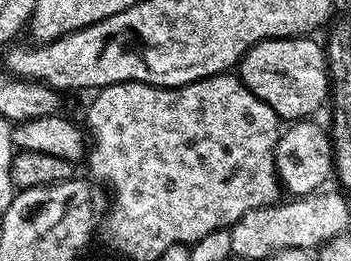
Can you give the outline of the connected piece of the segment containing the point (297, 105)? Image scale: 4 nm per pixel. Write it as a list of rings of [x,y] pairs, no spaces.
[[[284,36],[274,40],[264,40],[251,46],[251,50],[247,50],[247,54],[241,59],[239,79],[251,90],[251,94],[267,102],[267,106],[271,106],[277,117],[282,121],[285,119],[285,122],[312,117],[314,115],[312,112],[319,111],[321,103],[326,103],[329,95],[329,66],[325,63],[324,47],[320,43],[317,45],[313,38],[305,36]]]

